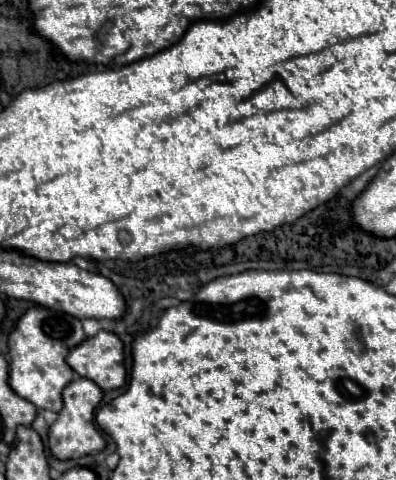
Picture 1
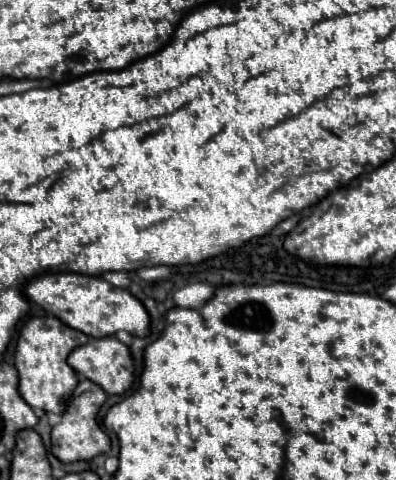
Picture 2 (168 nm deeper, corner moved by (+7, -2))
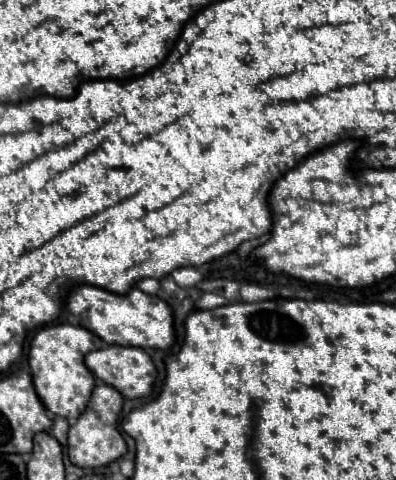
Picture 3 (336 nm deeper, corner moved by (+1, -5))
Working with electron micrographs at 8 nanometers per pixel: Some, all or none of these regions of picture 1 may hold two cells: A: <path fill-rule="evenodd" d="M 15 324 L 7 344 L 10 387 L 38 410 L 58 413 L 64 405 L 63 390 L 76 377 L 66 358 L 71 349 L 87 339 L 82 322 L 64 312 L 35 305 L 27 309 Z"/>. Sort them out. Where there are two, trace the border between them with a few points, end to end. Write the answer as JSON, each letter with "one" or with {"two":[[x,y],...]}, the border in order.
{"A":"one"}

